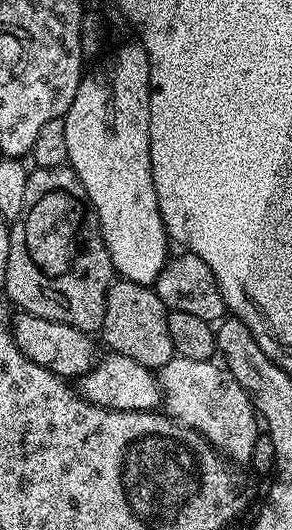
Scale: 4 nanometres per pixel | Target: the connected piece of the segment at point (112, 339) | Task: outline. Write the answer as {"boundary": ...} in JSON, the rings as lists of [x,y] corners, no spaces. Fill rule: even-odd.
{"boundary":[[[118,279],[106,292],[106,314],[100,337],[110,344],[113,352],[128,355],[128,359],[136,359],[136,363],[160,371],[176,356],[170,334],[170,314],[171,310],[151,286]]]}

